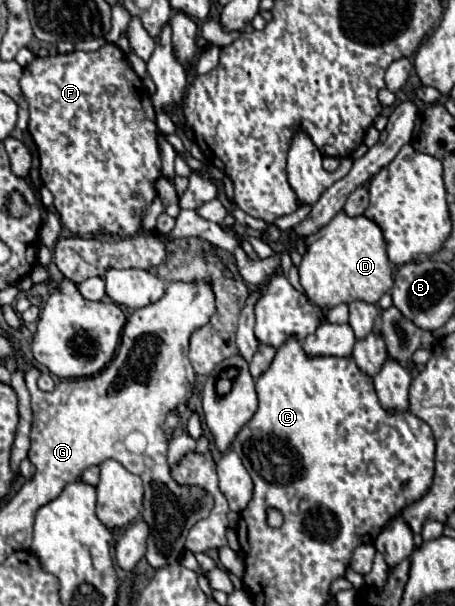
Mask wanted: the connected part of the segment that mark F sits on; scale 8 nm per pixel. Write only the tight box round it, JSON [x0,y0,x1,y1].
[20,43,162,237]

